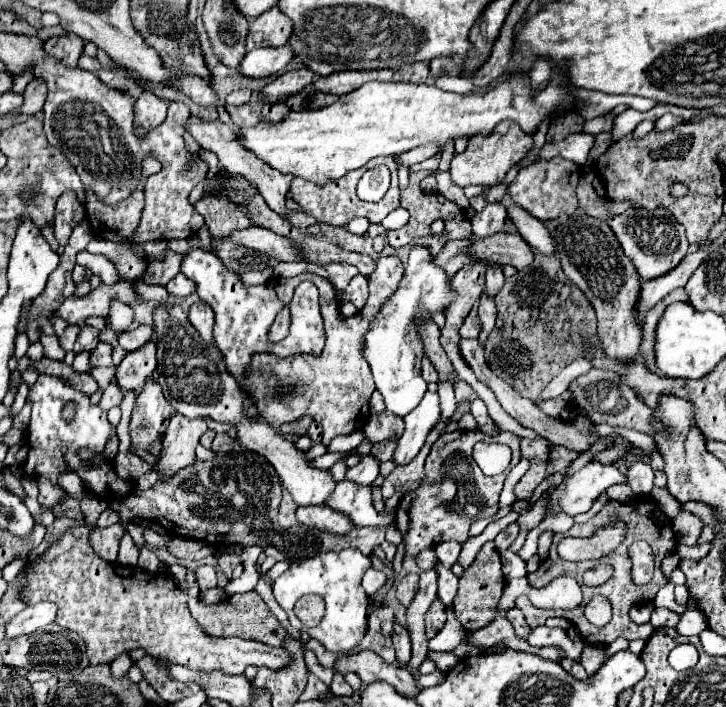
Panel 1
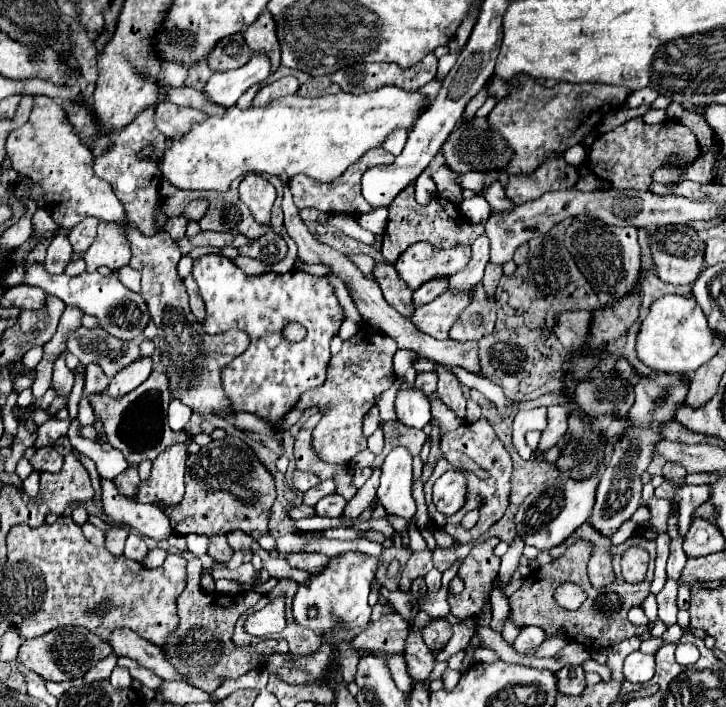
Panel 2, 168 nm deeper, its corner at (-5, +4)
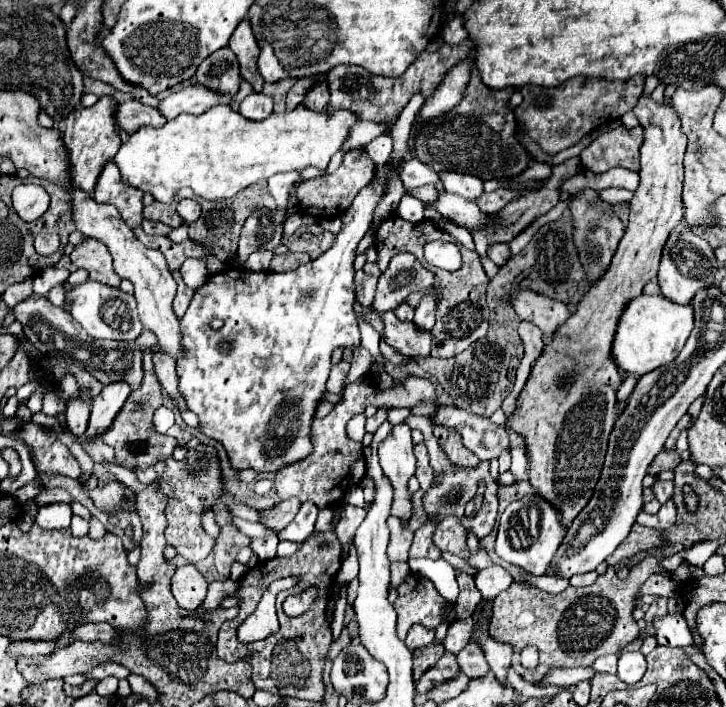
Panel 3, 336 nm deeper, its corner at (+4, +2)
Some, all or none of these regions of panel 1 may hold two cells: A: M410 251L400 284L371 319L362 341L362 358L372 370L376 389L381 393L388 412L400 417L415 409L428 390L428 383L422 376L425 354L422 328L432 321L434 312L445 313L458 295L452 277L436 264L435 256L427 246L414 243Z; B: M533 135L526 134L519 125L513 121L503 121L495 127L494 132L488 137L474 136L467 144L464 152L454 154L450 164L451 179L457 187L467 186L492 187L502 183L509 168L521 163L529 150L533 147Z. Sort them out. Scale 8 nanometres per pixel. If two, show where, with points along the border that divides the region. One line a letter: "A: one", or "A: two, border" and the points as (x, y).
A: one
B: one

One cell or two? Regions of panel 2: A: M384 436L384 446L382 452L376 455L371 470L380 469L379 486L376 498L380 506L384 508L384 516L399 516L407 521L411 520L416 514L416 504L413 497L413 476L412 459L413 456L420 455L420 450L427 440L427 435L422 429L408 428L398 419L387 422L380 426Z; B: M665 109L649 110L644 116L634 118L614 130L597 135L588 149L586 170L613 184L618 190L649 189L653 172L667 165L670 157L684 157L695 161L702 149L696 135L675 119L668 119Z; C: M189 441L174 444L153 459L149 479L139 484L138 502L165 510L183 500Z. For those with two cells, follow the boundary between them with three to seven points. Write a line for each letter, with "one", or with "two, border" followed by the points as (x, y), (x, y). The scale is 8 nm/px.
A: two, border (412, 456), (404, 447), (394, 447), (383, 459), (379, 468)
B: two, border (641, 117), (646, 123), (651, 125), (668, 119)
C: one

